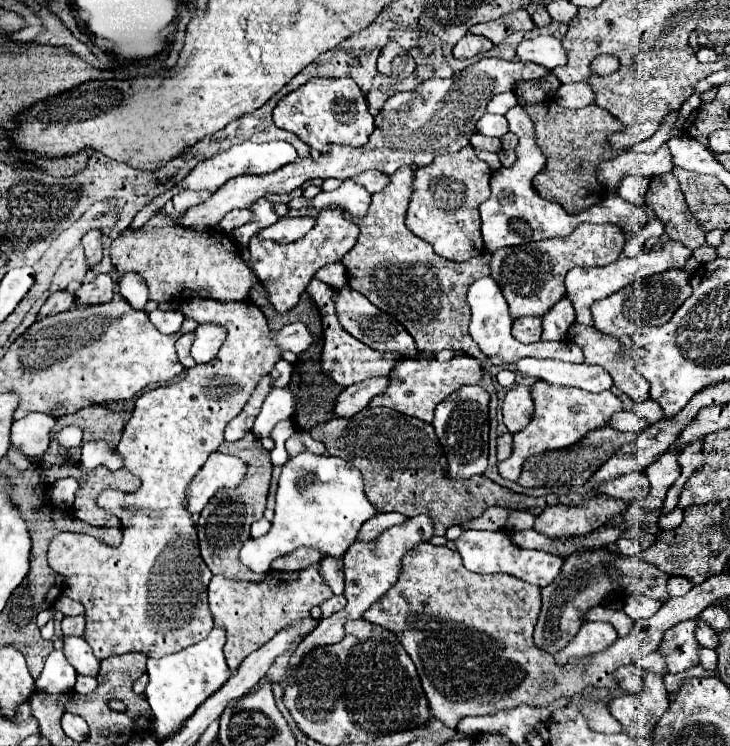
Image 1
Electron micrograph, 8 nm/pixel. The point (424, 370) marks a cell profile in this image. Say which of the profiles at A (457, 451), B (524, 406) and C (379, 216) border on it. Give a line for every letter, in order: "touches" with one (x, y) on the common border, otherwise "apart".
A: touches (449, 395)
B: apart
C: touches (469, 355)

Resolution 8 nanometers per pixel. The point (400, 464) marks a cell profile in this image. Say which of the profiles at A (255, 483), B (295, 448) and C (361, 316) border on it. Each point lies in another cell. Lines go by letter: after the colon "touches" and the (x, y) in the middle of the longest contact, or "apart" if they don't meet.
A: apart
B: touches (319, 442)
C: apart

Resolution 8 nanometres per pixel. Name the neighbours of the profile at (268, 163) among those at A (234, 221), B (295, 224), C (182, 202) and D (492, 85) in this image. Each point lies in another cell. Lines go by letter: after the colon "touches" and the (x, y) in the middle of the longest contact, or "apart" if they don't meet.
A: apart
B: apart
C: touches (198, 189)
D: touches (255, 175)

